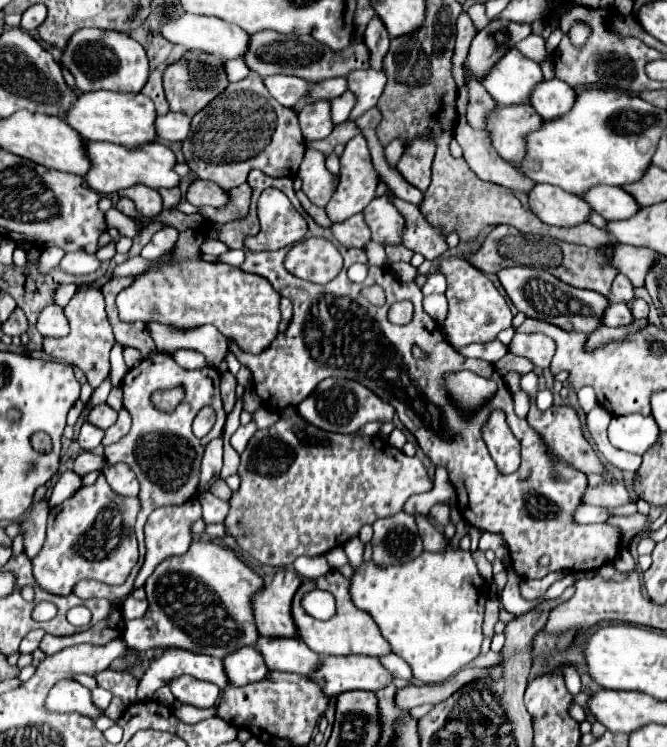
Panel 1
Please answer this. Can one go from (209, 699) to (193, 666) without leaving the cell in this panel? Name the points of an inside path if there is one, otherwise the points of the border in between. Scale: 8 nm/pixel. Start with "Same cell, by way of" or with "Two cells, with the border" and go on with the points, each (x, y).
Two cells, with the border (167, 684), (170, 680), (172, 680), (172, 678), (188, 675), (193, 676), (198, 680), (213, 682), (221, 688), (221, 691)

